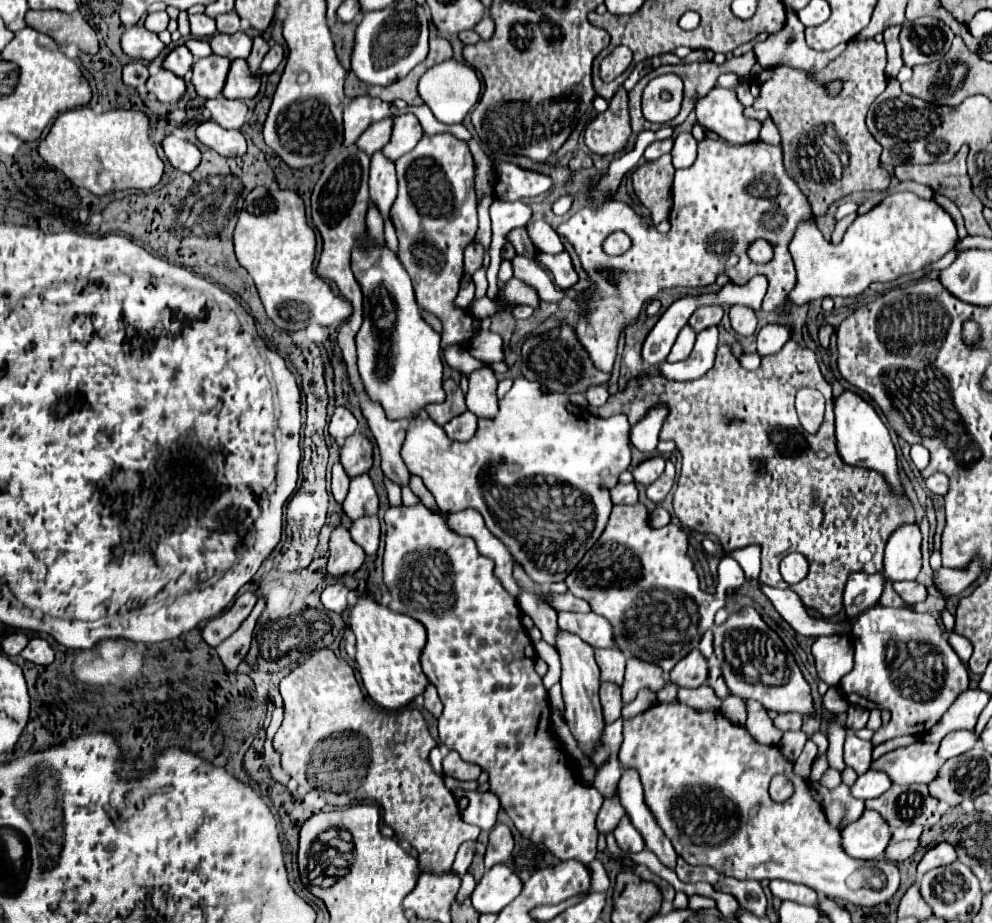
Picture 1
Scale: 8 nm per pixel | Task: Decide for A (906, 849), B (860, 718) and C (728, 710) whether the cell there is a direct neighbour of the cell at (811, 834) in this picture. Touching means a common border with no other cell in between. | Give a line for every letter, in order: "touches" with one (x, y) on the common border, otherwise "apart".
A: touches (889, 860)
B: apart
C: touches (730, 719)

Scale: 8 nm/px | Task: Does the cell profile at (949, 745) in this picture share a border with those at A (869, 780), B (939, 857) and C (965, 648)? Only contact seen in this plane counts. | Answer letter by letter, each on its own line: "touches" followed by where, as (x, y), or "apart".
A: apart
B: apart
C: apart

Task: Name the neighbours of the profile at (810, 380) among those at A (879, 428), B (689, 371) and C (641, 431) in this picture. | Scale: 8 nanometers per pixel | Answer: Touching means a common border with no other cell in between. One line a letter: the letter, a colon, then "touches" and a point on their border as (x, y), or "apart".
A: touches (872, 470)
B: touches (696, 377)
C: touches (664, 419)

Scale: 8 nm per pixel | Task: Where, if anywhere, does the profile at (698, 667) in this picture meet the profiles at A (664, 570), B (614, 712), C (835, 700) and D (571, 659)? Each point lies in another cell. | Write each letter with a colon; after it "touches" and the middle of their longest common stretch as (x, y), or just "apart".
A: touches (686, 655)
B: apart
C: apart
D: apart

